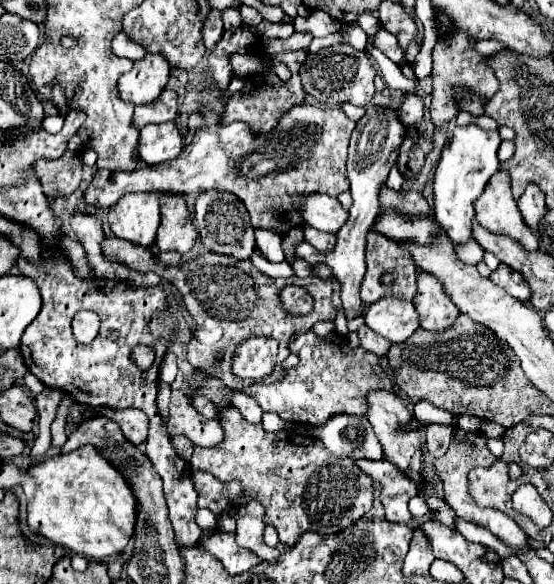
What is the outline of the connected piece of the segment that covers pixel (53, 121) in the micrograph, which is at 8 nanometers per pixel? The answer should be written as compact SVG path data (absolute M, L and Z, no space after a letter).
M64 115L46 116L40 127L49 133L55 134L62 129L64 120Z

